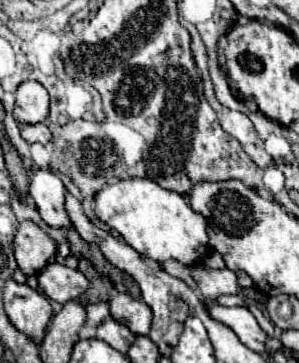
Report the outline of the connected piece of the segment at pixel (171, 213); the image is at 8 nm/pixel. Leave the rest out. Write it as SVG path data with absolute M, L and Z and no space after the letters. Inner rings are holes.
M134 177L106 185L96 193L94 213L102 223L114 227L130 247L152 261L178 259L192 267L192 263L202 263L208 253L206 219L190 207L184 195L164 189L152 179Z

